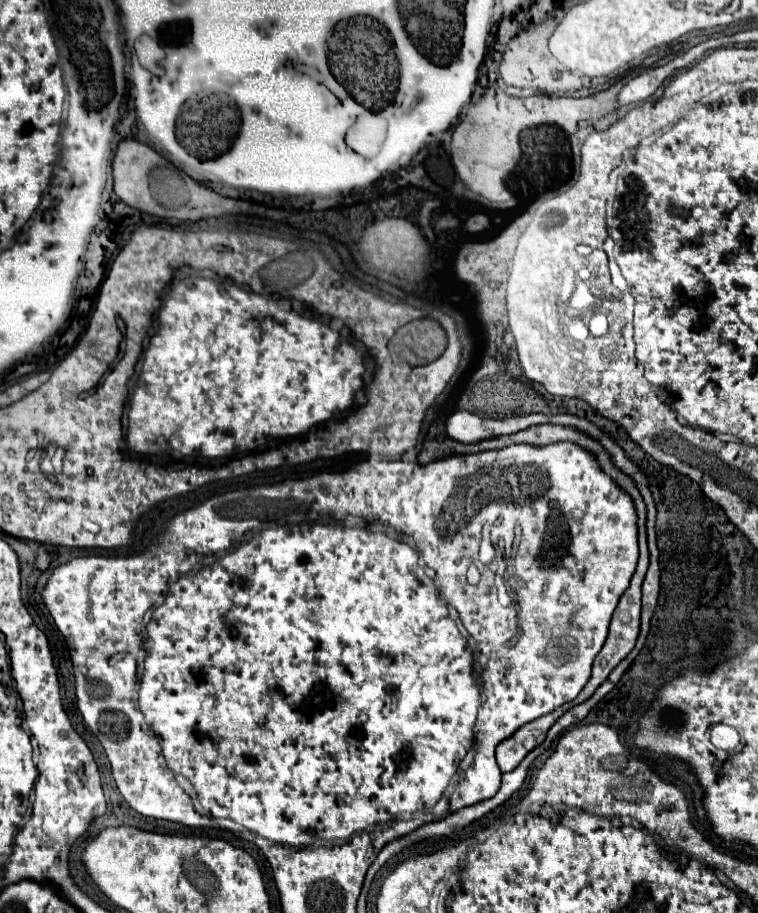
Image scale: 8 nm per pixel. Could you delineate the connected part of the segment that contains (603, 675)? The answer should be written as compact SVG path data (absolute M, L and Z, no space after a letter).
M622 474L620 480L624 482L622 488L632 496L632 500L636 500L636 508L638 508L638 516L640 516L640 522L638 522L638 526L640 526L640 540L638 540L638 542L640 542L640 560L638 560L638 566L636 566L634 576L632 576L632 580L630 580L630 586L628 586L626 592L622 594L622 602L618 602L618 606L616 606L616 610L614 610L614 614L612 614L608 638L606 638L606 642L604 642L604 646L602 646L602 652L594 658L592 676L590 676L588 684L582 688L580 696L574 700L576 704L588 700L588 698L594 694L594 690L596 690L596 688L608 678L608 674L616 668L616 664L622 660L622 656L626 656L626 654L634 648L634 642L636 642L636 636L638 636L638 630L640 630L640 586L642 586L642 580L644 580L644 576L646 576L648 556L650 556L650 554L648 554L648 544L646 544L646 504L644 504L644 498L642 498L642 494L640 494L636 482L632 480L632 476L628 476L628 474L624 476L624 474Z

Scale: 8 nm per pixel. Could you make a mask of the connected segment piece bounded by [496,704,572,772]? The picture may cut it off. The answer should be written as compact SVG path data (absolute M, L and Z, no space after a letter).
M562 704L560 708L556 708L556 712L532 720L524 728L519 728L508 740L504 740L504 744L496 748L496 760L500 770L502 772L514 770L530 750L542 744L548 728L570 708L572 708L570 704Z

